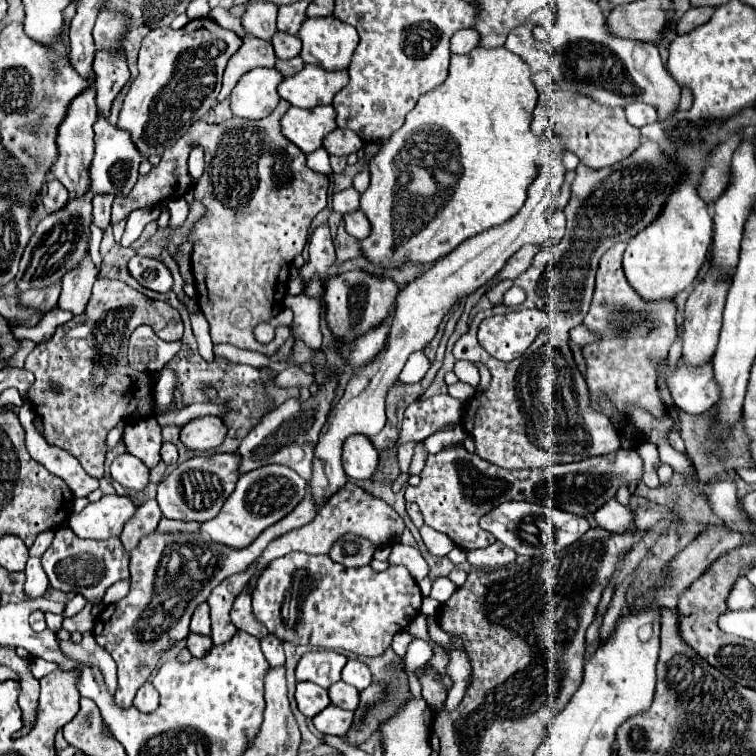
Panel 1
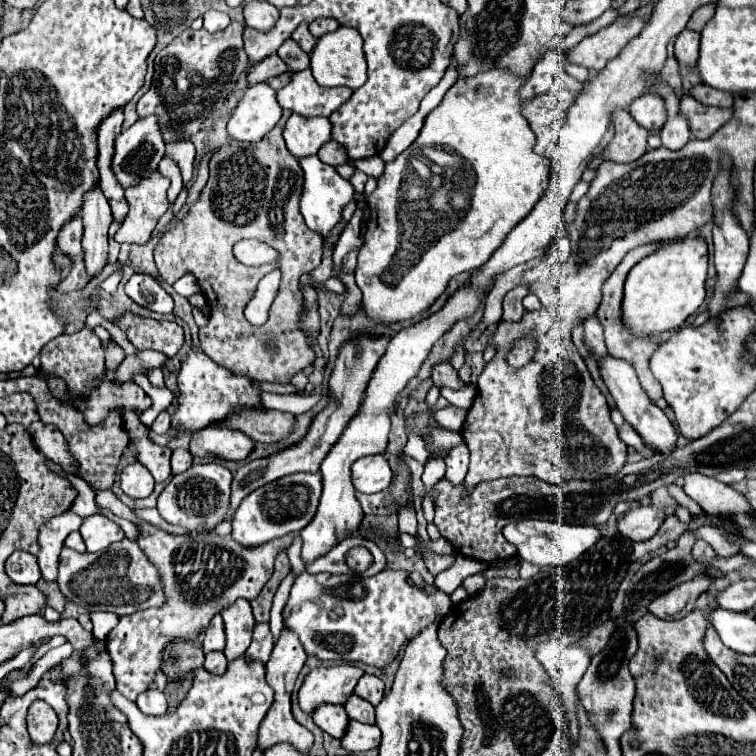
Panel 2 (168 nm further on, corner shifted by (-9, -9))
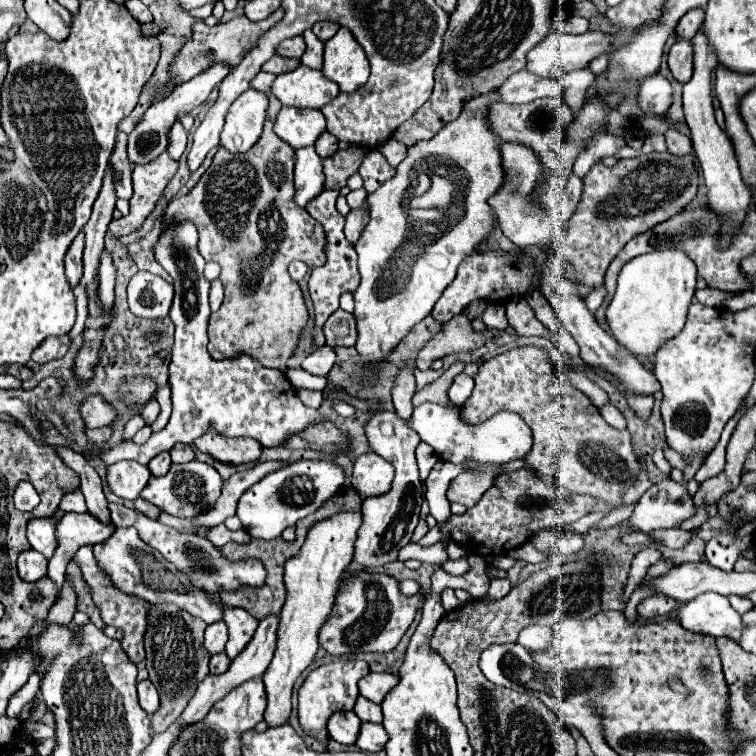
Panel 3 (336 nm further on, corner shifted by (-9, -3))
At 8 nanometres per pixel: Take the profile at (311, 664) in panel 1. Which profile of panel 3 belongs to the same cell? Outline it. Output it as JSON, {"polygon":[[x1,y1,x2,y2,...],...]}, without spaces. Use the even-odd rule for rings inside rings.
{"polygon":[[352,660,352,662,330,662,324,664,316,670,312,670,308,674,308,678,304,680,302,688,300,688,300,704,298,704,298,720,302,730,316,738,318,742,328,742,328,718,338,712,338,710,352,710,358,698,358,680,364,678,368,674,368,664,364,660]]}

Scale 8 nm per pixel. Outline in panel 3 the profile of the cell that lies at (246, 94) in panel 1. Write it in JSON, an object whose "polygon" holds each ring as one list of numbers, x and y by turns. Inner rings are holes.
{"polygon":[[250,88,244,94,240,94,234,100,234,104,230,106,228,114,226,114,226,124,224,124,224,130,220,134,220,146,226,148,232,154,244,154,244,152,248,152,258,142,258,138,262,134,262,124,264,124,266,108,268,108,268,98,266,98,264,92,254,92]]}

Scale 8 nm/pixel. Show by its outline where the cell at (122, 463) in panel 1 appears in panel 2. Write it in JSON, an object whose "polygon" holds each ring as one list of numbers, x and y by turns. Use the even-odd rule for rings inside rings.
{"polygon":[[132,462,120,474,120,488,132,498,146,498,154,490,154,478,140,462]]}

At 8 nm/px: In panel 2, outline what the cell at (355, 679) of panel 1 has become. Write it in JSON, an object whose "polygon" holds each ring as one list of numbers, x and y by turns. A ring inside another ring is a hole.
{"polygon":[[364,674,358,684,356,684,356,690,354,694,358,694,360,698,368,700,370,704,378,706,382,696,384,696,384,682,378,678,378,676,372,676,372,674]]}

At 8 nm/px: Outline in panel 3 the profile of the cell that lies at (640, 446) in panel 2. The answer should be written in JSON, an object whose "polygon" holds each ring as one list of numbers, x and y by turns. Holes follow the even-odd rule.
{"polygon":[[610,402,604,404,604,406,600,406,598,412,600,412,600,416,602,416,610,426,614,426,616,430,624,430,624,428,626,428,626,420,624,420,624,416,622,416,620,410,614,408]]}

